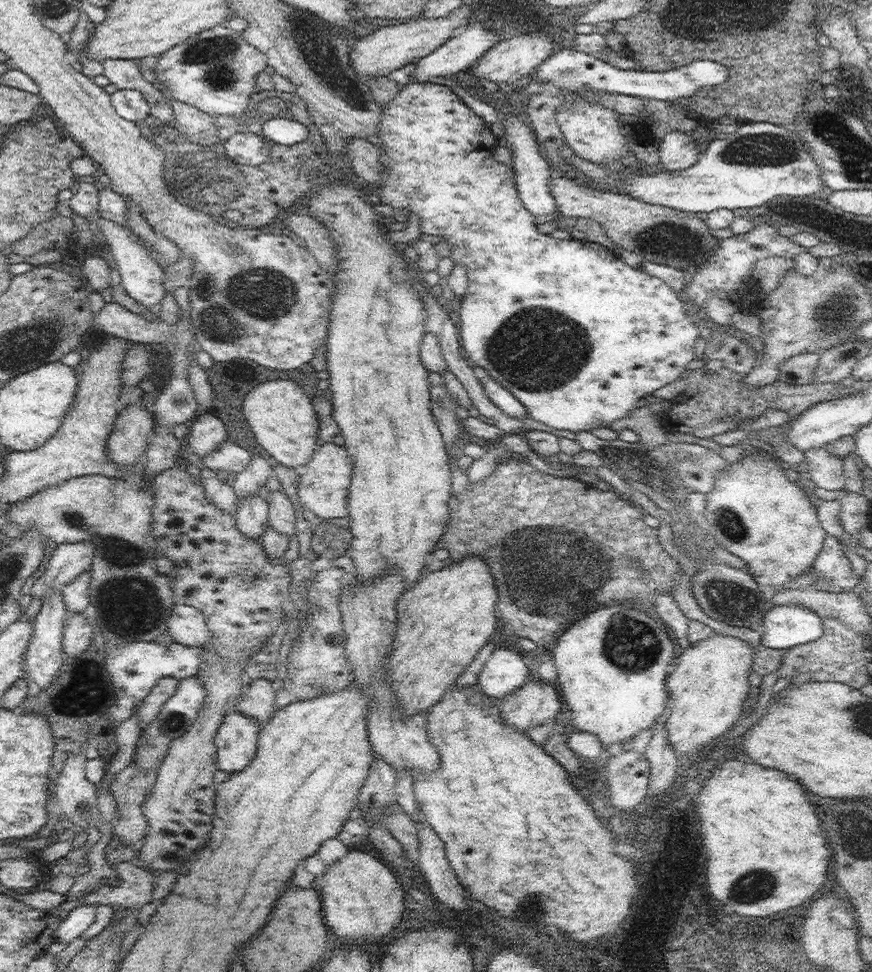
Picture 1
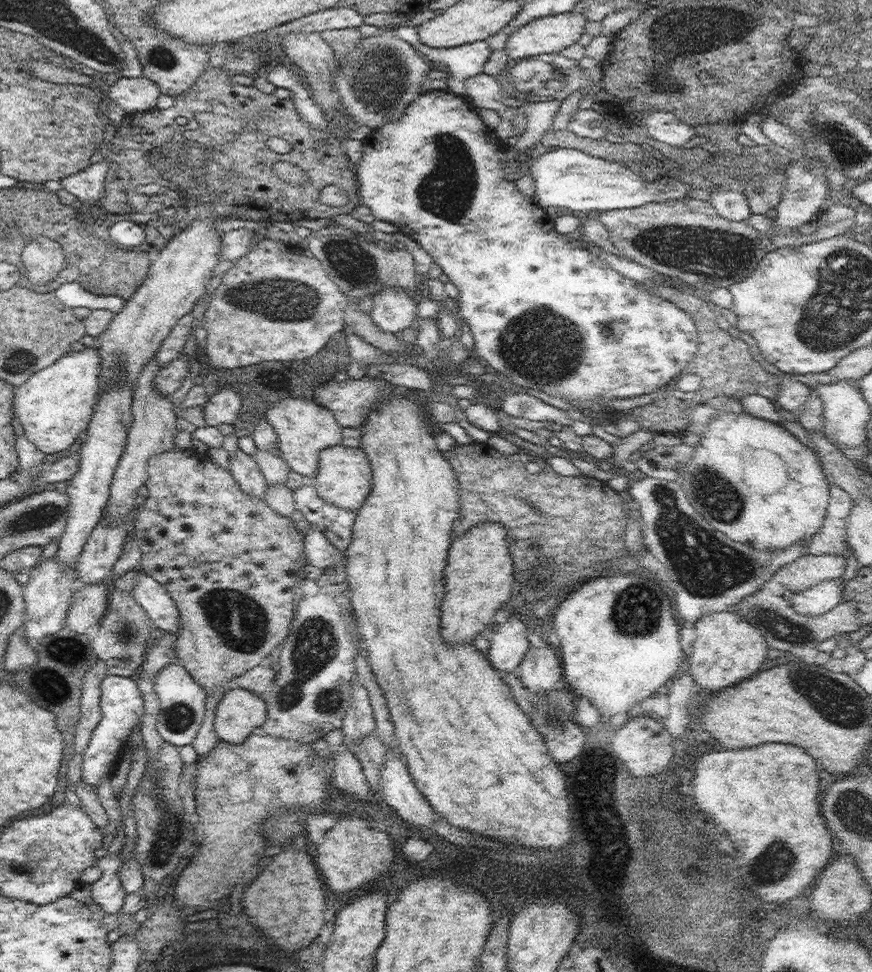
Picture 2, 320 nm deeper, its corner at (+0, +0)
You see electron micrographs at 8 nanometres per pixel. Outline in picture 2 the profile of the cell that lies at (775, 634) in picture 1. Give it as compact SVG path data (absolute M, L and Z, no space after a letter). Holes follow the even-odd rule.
M842 578L827 580L816 586L794 593L790 602L800 615L822 615L832 611L843 601Z

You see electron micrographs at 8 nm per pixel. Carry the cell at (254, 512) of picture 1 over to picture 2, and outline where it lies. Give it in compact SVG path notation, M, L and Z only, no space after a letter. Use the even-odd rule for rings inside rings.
M238 448L229 460L229 471L246 495L264 499L269 482L260 470L253 455Z

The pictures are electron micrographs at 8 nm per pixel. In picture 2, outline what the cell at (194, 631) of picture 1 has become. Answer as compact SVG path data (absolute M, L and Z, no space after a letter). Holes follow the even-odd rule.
M134 568L137 574L133 586L134 599L146 612L153 628L158 628L164 633L178 634L180 630L180 613L176 602L168 595L164 587L142 568Z

